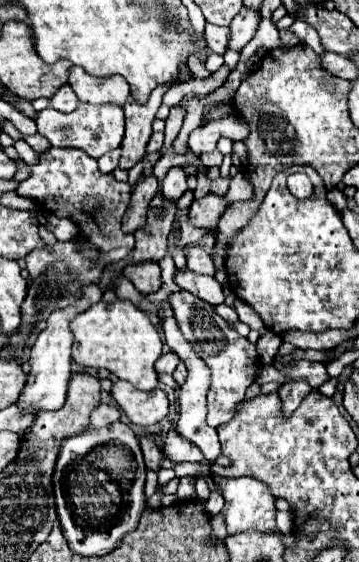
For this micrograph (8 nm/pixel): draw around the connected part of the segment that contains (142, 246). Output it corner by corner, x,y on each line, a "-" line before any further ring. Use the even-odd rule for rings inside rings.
157,195
147,213
147,225
135,231
135,249
131,263
145,261
161,261
167,255
167,235
171,231
173,219
177,213
177,205
167,201
163,195

